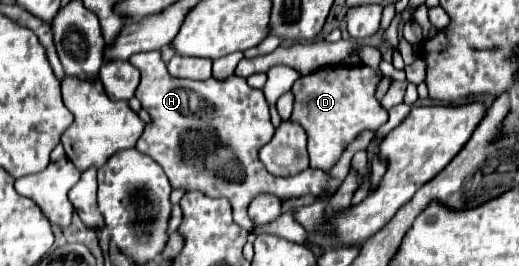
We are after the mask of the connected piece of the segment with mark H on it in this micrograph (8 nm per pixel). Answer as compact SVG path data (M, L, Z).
M157 50L133 54L129 62L141 72L135 98L151 116L135 148L163 168L171 188L199 190L209 198L227 198L235 222L245 230L253 228L247 216L247 206L253 196L273 194L285 200L319 190L319 202L327 202L337 192L337 184L329 172L307 168L295 176L277 178L265 170L259 160L259 148L271 140L275 128L271 126L263 92L251 88L245 78L229 76L223 82L215 78L203 82L175 78L167 72Z

